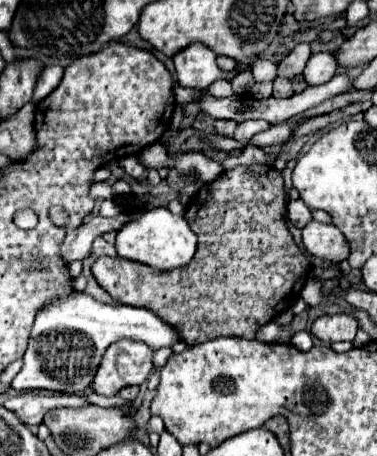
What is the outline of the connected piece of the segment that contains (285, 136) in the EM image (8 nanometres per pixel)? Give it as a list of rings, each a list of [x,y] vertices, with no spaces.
[[[279,124],[279,126],[271,126],[265,132],[259,132],[257,136],[251,138],[251,144],[255,146],[271,146],[271,144],[285,144],[291,138],[291,128],[289,124]]]

